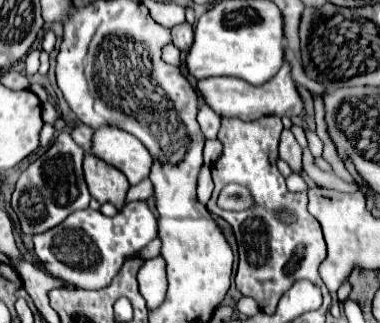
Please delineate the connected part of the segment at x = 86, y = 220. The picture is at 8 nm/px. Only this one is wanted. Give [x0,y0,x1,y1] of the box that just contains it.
[33,201,157,289]

